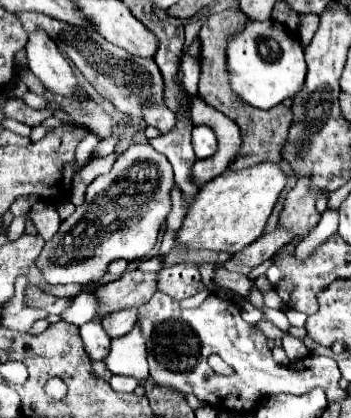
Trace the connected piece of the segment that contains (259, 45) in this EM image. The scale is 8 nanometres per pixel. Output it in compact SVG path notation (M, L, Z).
M249 20L245 28L227 38L227 76L229 88L249 106L269 110L285 98L293 98L305 82L307 64L299 38L277 20Z

